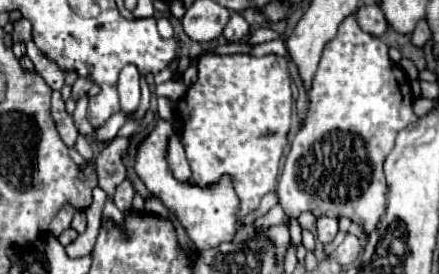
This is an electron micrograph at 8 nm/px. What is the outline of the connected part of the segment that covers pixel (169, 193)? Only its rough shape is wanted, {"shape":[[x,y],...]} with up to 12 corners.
{"shape":[[170,122],[142,142],[134,166],[198,250],[232,242],[230,178],[210,188],[168,168]]}

